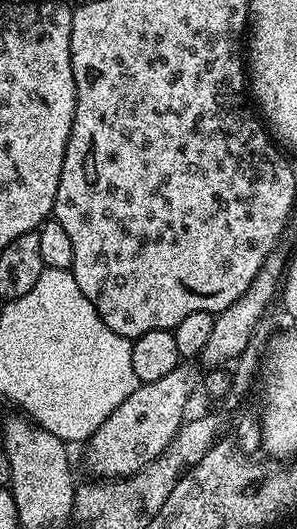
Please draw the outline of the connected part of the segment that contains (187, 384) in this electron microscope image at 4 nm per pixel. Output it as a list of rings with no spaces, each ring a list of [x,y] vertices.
[[[182,361],[180,366],[167,372],[163,380],[140,383],[131,396],[127,396],[127,400],[123,400],[123,404],[99,424],[84,447],[85,462],[93,476],[101,480],[129,477],[164,452],[175,432],[179,432],[182,422],[186,421],[189,397],[197,388],[199,390],[199,376],[197,380],[197,370],[193,365],[192,361]]]

